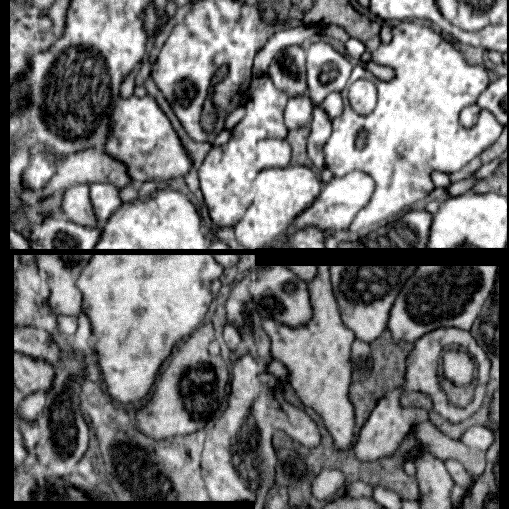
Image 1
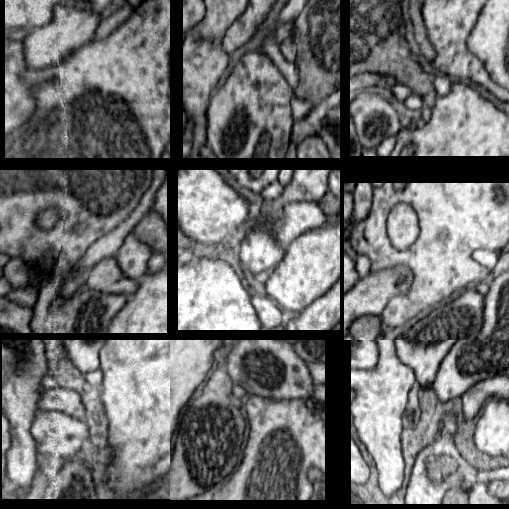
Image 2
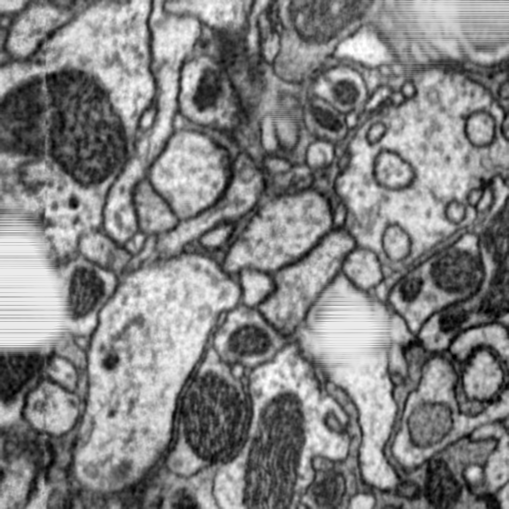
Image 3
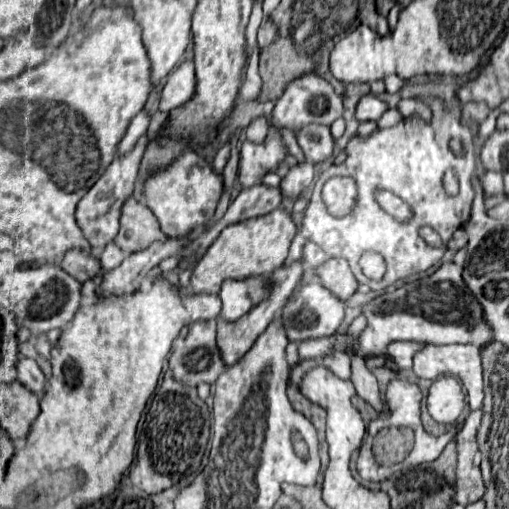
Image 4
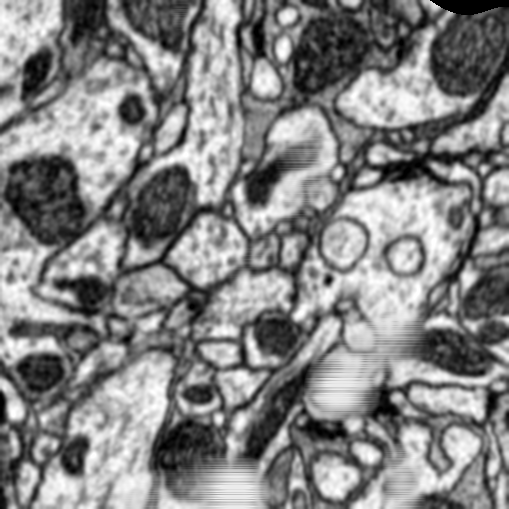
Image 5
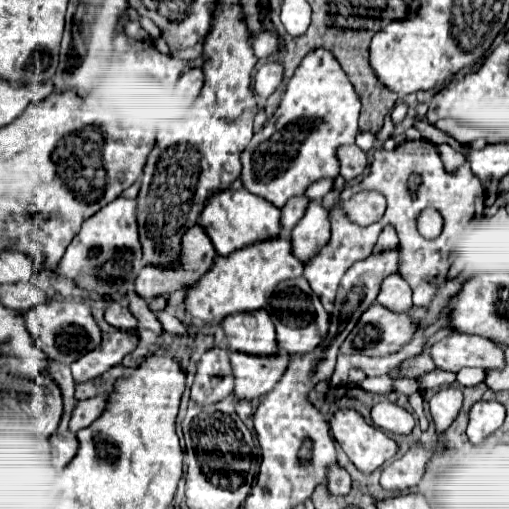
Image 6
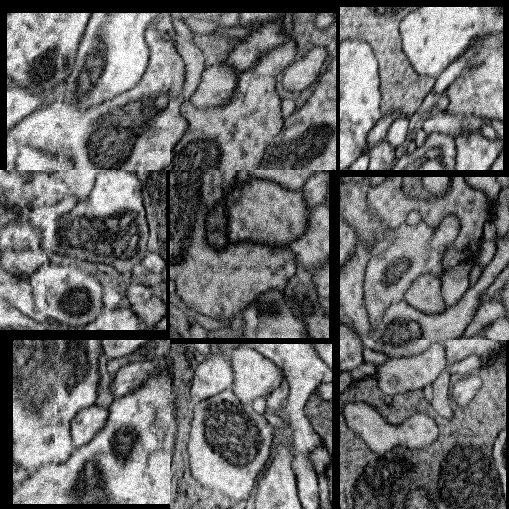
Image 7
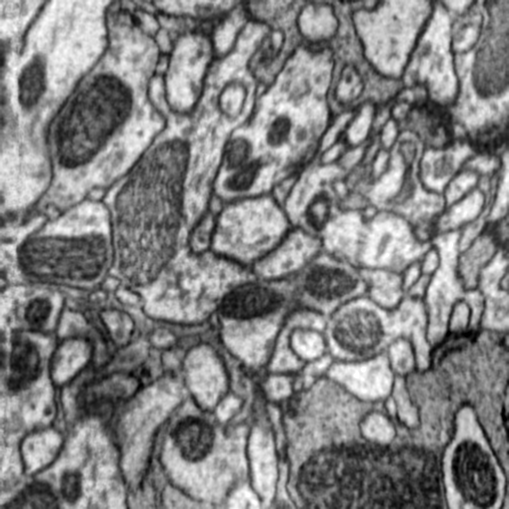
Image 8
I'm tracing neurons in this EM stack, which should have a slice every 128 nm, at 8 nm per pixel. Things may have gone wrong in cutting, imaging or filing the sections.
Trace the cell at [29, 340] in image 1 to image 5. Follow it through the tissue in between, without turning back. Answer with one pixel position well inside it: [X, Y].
[44, 446]

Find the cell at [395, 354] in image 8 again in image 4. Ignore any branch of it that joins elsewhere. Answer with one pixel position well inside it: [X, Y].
[463, 362]

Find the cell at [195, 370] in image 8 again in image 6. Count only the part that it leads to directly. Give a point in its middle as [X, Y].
[255, 377]

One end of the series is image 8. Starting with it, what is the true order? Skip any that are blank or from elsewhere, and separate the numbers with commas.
8, 7, 6, 5, 4, 3, 2, 1

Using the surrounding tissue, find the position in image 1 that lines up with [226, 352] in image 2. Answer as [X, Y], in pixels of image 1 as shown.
[218, 303]

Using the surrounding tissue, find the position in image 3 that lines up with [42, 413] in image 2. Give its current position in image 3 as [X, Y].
[32, 380]

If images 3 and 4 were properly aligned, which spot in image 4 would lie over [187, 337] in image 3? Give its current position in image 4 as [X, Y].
[152, 349]

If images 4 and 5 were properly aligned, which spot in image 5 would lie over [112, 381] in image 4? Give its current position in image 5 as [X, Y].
[119, 427]

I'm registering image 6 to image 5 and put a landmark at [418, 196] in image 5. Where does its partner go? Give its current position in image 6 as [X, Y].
[426, 164]

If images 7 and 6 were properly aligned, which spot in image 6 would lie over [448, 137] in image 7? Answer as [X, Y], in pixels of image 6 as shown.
[429, 147]

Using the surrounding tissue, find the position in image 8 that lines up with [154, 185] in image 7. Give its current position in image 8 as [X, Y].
[125, 211]

